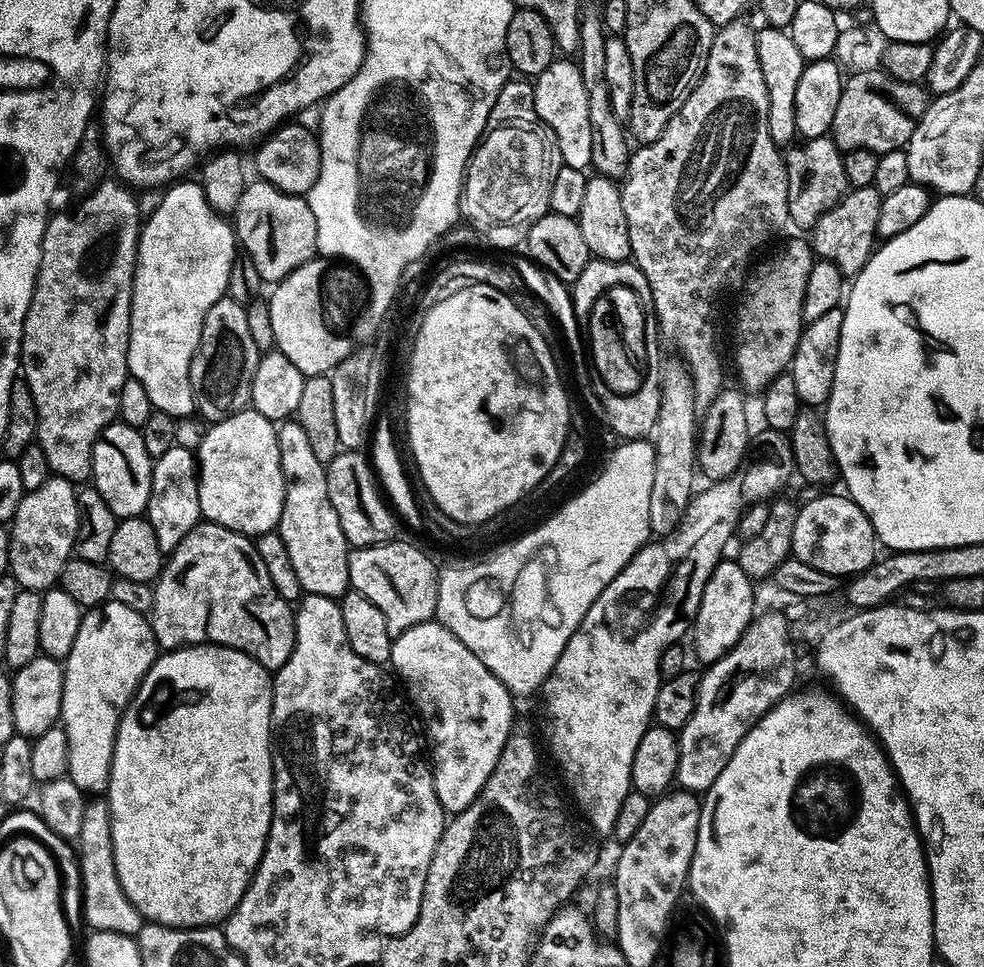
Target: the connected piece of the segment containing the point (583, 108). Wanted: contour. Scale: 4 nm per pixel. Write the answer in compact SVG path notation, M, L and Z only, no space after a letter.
M572 58L553 59L552 64L546 66L546 70L542 70L540 76L535 77L534 83L532 84L532 93L534 94L536 117L538 117L546 126L550 126L550 130L554 130L554 138L558 142L558 150L564 159L564 167L587 169L592 162L590 102L588 101L588 91L582 82L579 63Z

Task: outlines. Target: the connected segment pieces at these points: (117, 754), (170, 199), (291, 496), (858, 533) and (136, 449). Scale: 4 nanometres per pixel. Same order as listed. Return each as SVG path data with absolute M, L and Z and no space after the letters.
M194 644L182 648L174 648L157 655L156 661L150 666L150 670L144 675L144 680L136 688L132 700L124 707L124 713L120 715L120 725L116 727L116 741L112 751L112 769L108 775L106 799L110 810L110 834L114 846L114 870L118 870L118 882L122 882L122 890L126 898L140 911L145 921L154 924L165 924L167 928L206 928L219 925L228 919L228 915L236 909L242 894L248 888L256 868L264 856L264 847L268 841L268 831L272 825L272 750L274 737L272 735L272 681L269 669L265 668L255 656L240 652L237 648L227 648L221 644Z
M176 182L167 189L168 192L160 200L160 205L152 212L152 217L143 221L140 229L140 241L136 243L136 273L134 274L134 282L132 283L132 313L130 314L130 334L128 335L128 370L131 379L142 382L142 386L146 386L146 394L150 394L150 402L153 409L158 412L165 412L177 418L181 416L190 416L197 411L196 399L192 393L190 386L190 366L192 359L196 353L196 347L200 341L202 334L202 326L204 321L208 319L212 312L214 302L225 299L228 291L228 279L230 278L231 266L235 262L238 255L238 241L231 223L228 224L223 215L215 212L210 206L210 202L206 198L203 187L199 183L184 184L188 182Z
M284 422L279 425L278 446L284 478L287 481L278 531L282 542L286 542L286 554L290 554L290 566L294 566L294 574L298 574L298 582L305 593L313 592L339 598L350 588L348 579L350 545L346 534L342 534L342 526L338 526L338 514L334 514L334 506L330 506L330 494L326 490L326 465L318 462L314 450L310 450L306 430L302 430L298 422Z
M847 495L816 496L809 504L800 504L794 534L792 556L831 576L852 578L865 572L878 559L878 541L870 518Z
M123 422L110 423L94 442L91 487L102 494L106 506L110 506L117 518L144 516L148 511L153 463L154 457L146 454L146 442L142 442L140 429Z

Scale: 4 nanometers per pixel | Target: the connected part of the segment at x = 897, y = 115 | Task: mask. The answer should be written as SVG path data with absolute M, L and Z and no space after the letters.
M883 70L853 72L844 81L844 89L838 98L838 110L834 110L831 135L838 141L841 149L865 148L877 154L895 152L903 149L914 134L916 121L922 118L926 107L926 92L920 84L907 84L895 80Z

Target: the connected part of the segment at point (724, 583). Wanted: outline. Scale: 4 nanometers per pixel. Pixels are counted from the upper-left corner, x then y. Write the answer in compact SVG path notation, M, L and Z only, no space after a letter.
M724 558L714 566L706 582L706 590L702 590L700 609L697 610L696 619L692 621L690 629L690 641L696 647L696 656L701 660L701 665L707 666L721 660L740 641L742 634L752 623L757 611L752 587L752 577L745 574L735 559Z

